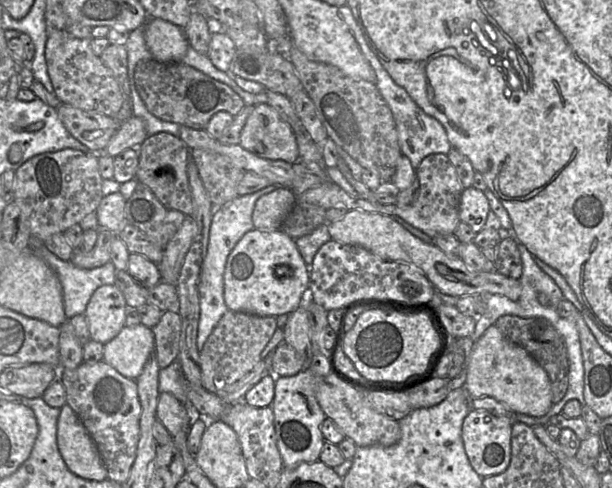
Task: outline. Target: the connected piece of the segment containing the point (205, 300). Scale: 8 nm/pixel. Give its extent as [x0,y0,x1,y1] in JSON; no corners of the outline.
[197,186,282,352]

